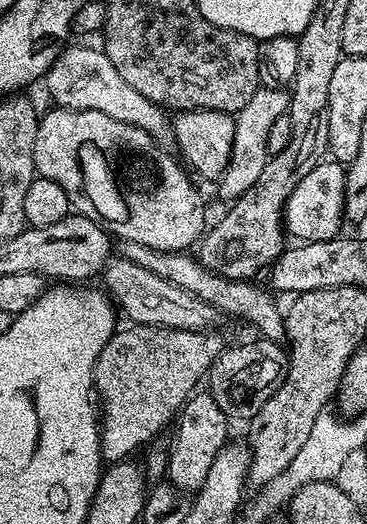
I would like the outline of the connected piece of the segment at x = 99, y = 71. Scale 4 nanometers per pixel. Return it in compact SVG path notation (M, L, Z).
M68 46L48 69L46 83L55 107L68 107L71 111L100 111L105 113L105 117L137 125L148 131L152 137L159 137L166 131L168 134L168 112L153 101L141 97L141 93L137 93L137 89L133 89L133 85L129 85L129 81L125 81L121 73L117 73L113 61L109 61L109 57L98 46Z

